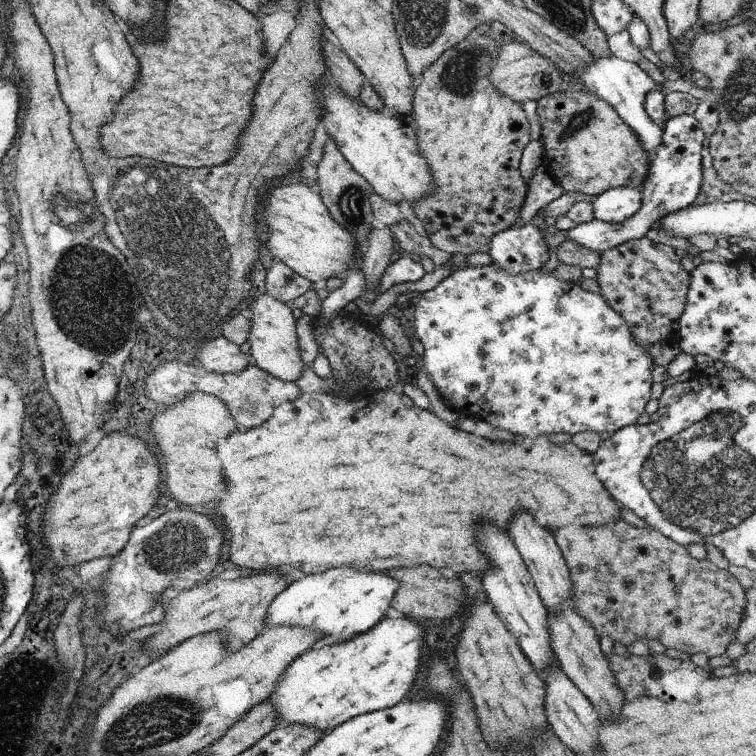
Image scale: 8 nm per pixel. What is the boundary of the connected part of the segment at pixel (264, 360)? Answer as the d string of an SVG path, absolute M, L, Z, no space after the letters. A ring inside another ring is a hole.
M268 293L260 296L251 305L246 312L251 320L251 331L247 341L251 344L249 352L256 360L256 366L280 380L296 382L302 376L305 364L300 357L296 333L297 319L292 315L292 308Z

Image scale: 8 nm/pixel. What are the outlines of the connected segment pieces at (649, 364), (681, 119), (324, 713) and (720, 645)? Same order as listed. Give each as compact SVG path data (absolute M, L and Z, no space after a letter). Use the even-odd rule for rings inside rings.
M490 264L457 269L434 289L422 293L419 301L414 302L416 312L413 327L416 330L416 337L424 346L423 366L446 405L457 413L482 419L495 429L502 429L518 439L528 441L538 440L554 432L564 432L571 434L572 437L584 431L612 434L622 427L636 425L638 417L644 412L644 406L650 400L652 369L655 364L648 349L633 337L629 324L621 314L614 312L605 301L604 295L584 290L579 283L559 279L553 272L545 272L543 269L514 274Z
M679 114L670 117L663 127L662 142L649 164L647 179L643 182L641 189L641 207L633 217L621 223L607 223L594 219L589 223L582 223L570 229L569 241L588 247L602 254L606 249L624 244L632 239L646 237L647 232L653 228L653 223L673 212L690 206L703 181L701 169L701 152L705 141L704 131L694 115Z
M412 616L380 619L371 629L350 640L330 645L322 643L302 653L285 670L276 690L268 698L277 710L277 726L310 725L331 731L355 716L393 707L412 690L422 664L424 633L422 623Z
M624 520L618 521L613 527L576 527L572 528L560 528L556 532L556 542L562 551L564 560L566 561L569 575L571 578L572 590L575 596L574 600L575 611L583 616L595 630L598 638L600 636L609 636L614 642L619 641L627 647L633 645L638 639L648 641L658 641L662 646L666 648L674 648L674 650L680 650L680 652L686 652L686 654L706 654L708 658L712 656L720 656L727 652L728 645L736 640L736 633L739 629L740 623L743 619L745 612L745 606L747 598L745 595L745 589L741 582L731 573L728 569L720 569L714 565L709 559L696 560L690 553L687 547L680 546L677 542L674 542L671 538L664 536L660 531L650 528L639 529L626 523Z

